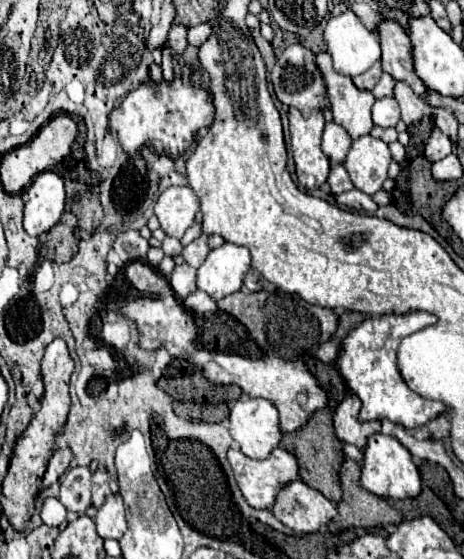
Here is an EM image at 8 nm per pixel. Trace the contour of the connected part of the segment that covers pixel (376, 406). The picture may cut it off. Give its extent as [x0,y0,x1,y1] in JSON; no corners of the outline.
[335,311,447,429]

